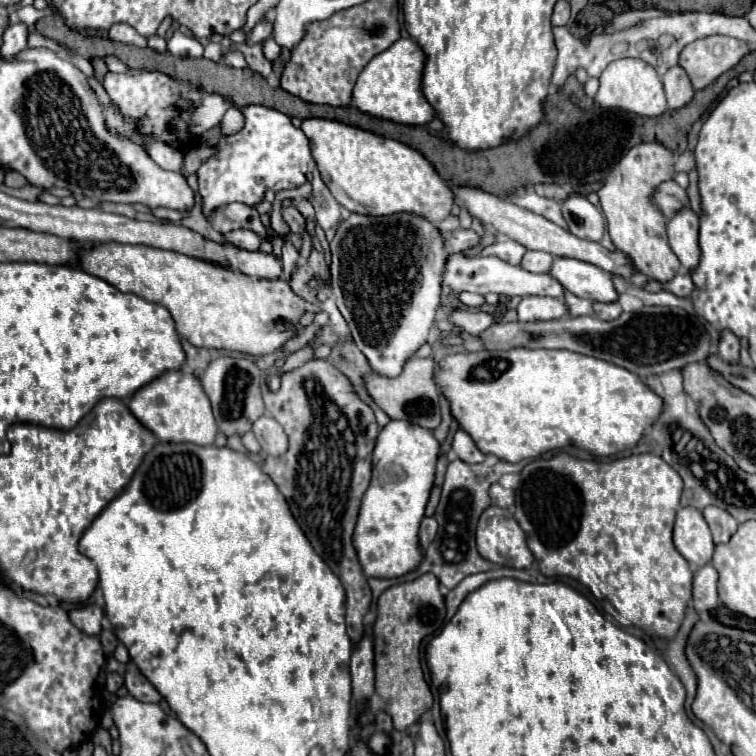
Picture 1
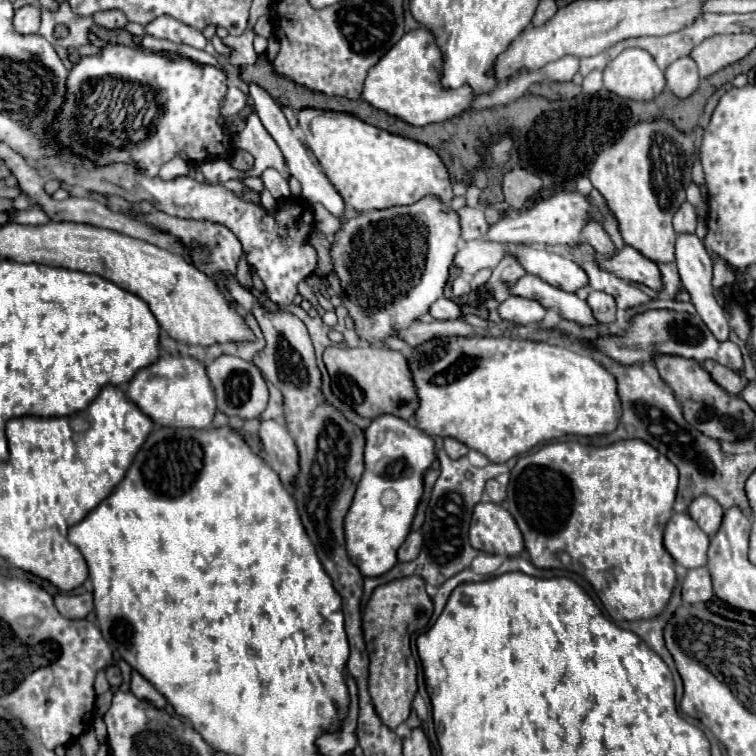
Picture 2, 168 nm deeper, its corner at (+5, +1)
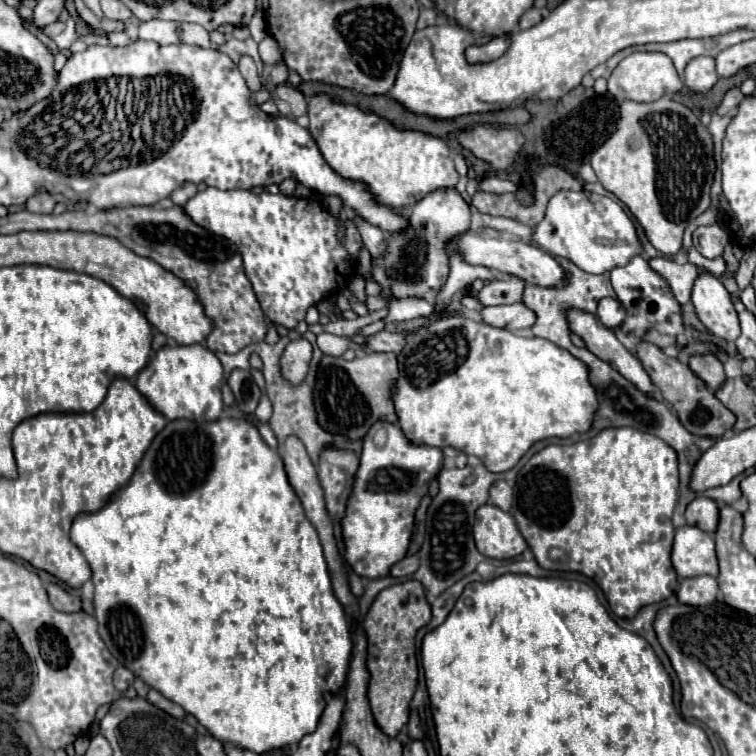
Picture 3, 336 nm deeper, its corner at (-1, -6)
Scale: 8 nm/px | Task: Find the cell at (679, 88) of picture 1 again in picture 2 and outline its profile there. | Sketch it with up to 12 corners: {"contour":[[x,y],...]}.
{"contour":[[689,56],[665,70],[667,90],[689,98],[701,82]]}

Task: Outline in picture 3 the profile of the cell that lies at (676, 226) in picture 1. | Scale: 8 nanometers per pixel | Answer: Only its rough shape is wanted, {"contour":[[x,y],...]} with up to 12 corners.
{"contour":[[701,273],[691,295],[711,335],[733,343],[741,335],[731,293]]}

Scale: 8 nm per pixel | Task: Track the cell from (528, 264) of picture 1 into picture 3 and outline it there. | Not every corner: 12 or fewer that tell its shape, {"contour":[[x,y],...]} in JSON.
{"contour":[[517,277],[485,283],[477,293],[481,305],[521,301],[523,281]]}

